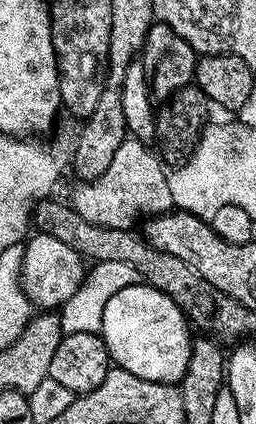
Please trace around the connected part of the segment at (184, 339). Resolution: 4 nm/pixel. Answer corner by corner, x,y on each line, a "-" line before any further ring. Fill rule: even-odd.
138,281
127,285
127,289
119,289
119,293
107,301
99,334
116,366
138,373
157,373
153,371
165,371
170,367
181,373
192,353
193,339
189,331
189,320
167,293

